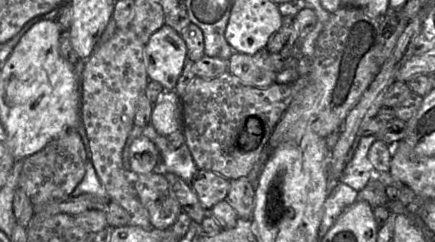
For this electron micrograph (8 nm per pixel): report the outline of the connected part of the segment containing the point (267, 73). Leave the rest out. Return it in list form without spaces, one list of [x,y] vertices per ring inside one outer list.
[[[266,47],[253,55],[233,52],[228,70],[247,86],[263,88],[276,82],[277,73],[272,67],[270,53]]]

